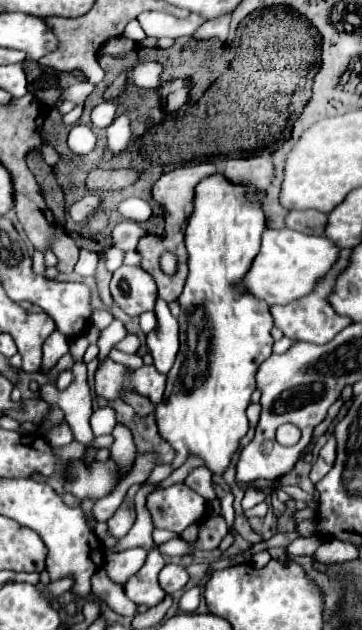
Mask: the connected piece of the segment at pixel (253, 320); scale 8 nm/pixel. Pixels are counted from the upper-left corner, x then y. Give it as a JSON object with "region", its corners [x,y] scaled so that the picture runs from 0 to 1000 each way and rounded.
{"region":[[[613,273],[558,286],[541,295],[536,340],[525,343],[514,362],[525,435],[508,463],[492,473],[503,486],[503,498],[492,505],[497,559],[475,587],[464,590],[459,632],[448,635],[448,641],[431,644],[431,670],[442,689],[486,714],[475,735],[481,744],[456,744],[456,738],[434,744],[431,740],[403,763],[409,767],[434,768],[459,760],[525,721],[564,727],[569,743],[580,743],[591,752],[613,752],[619,743],[635,737],[641,721],[657,714],[663,692],[680,692],[685,686],[680,648],[691,641],[696,622],[707,619],[707,587],[751,562],[757,549],[757,537],[746,530],[746,524],[757,521],[746,486],[691,467],[669,448],[680,429],[691,429],[691,419],[718,397],[718,378],[729,362],[729,340],[713,327],[713,314],[702,314],[702,302],[635,292]]]}

